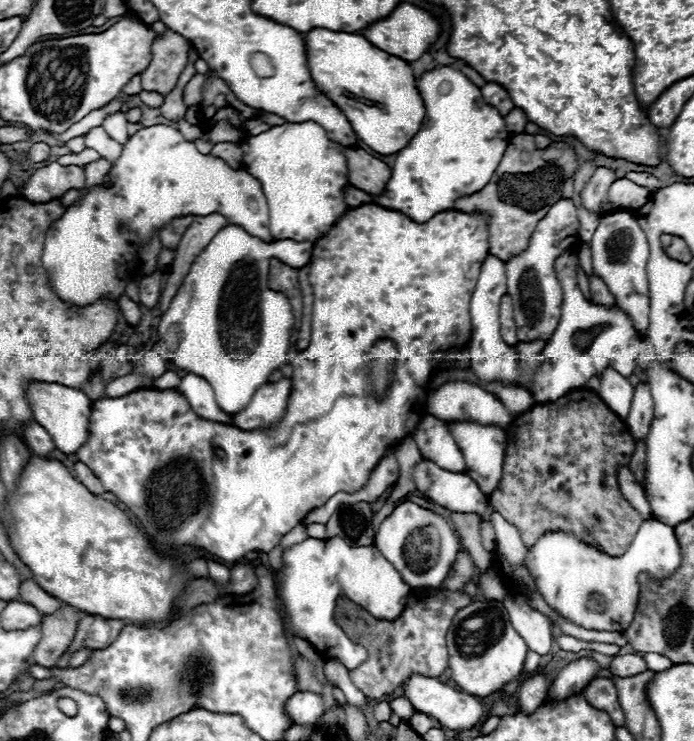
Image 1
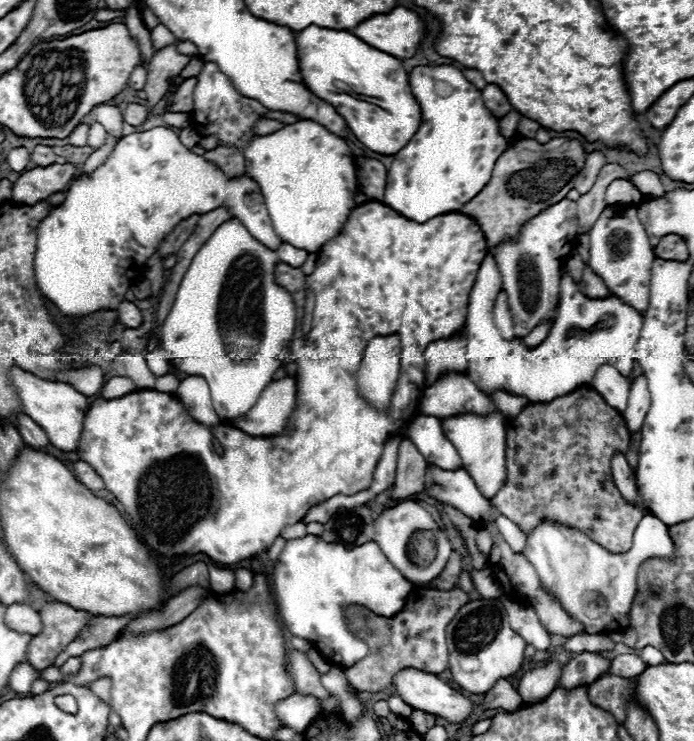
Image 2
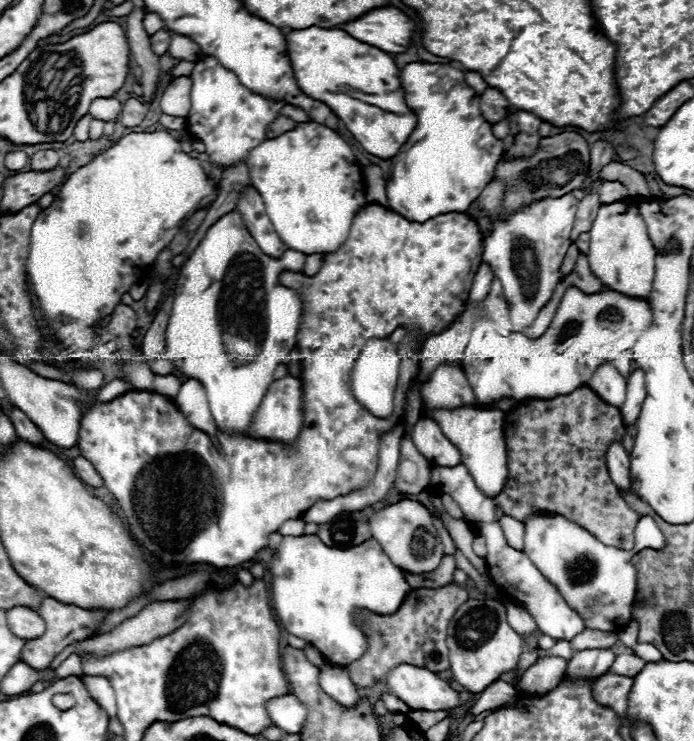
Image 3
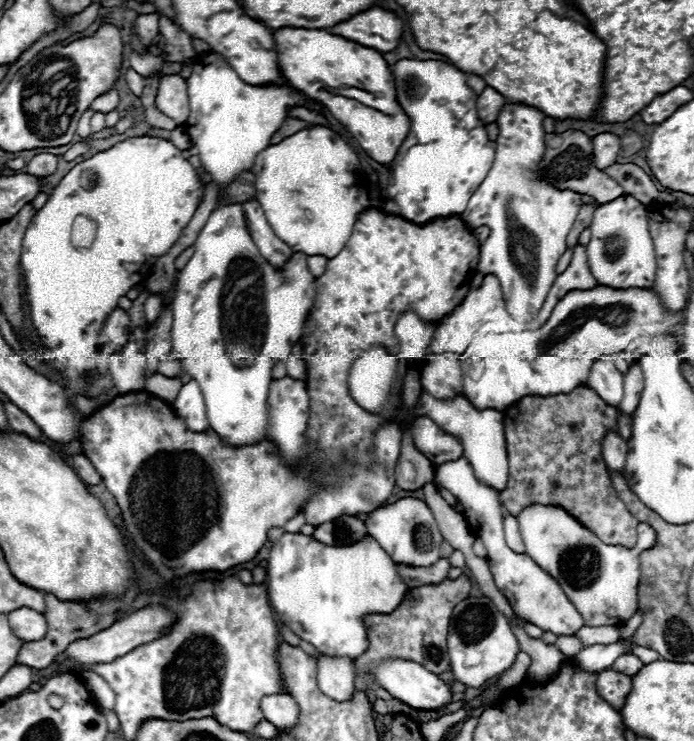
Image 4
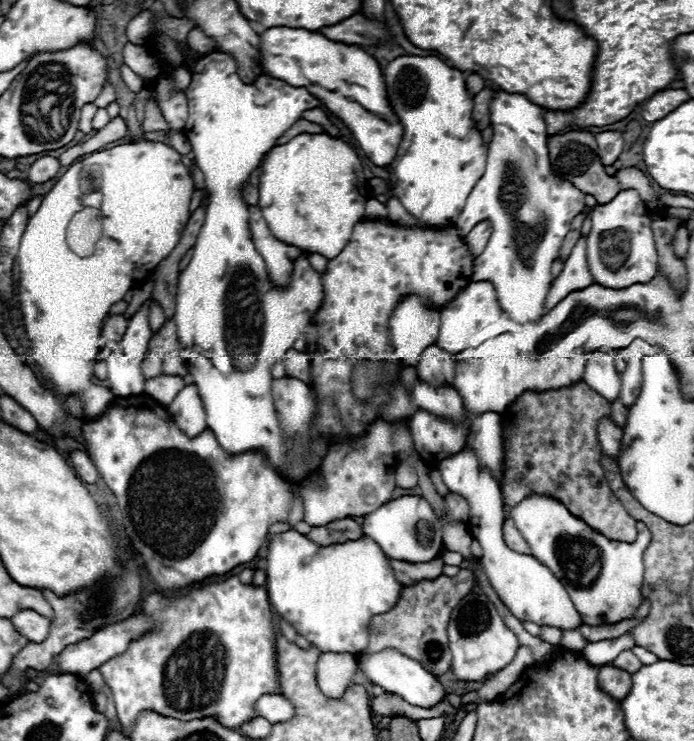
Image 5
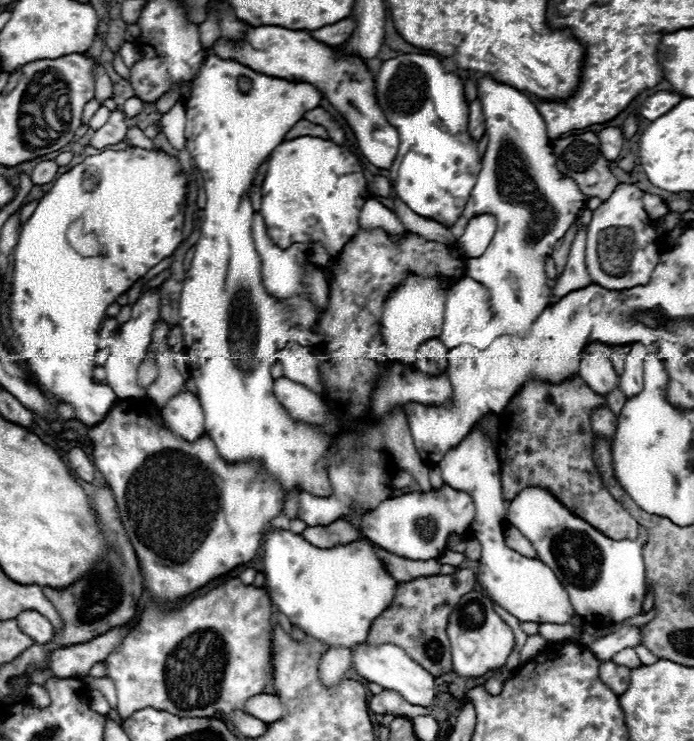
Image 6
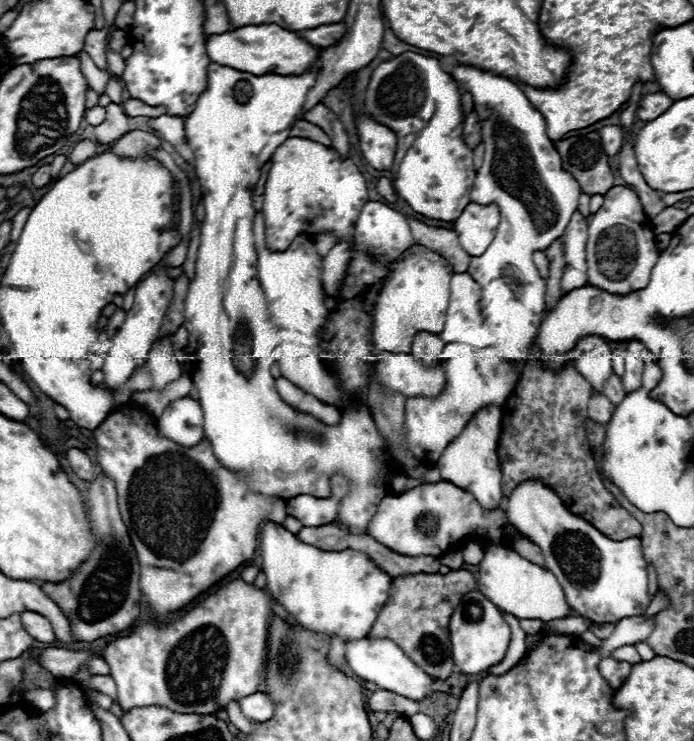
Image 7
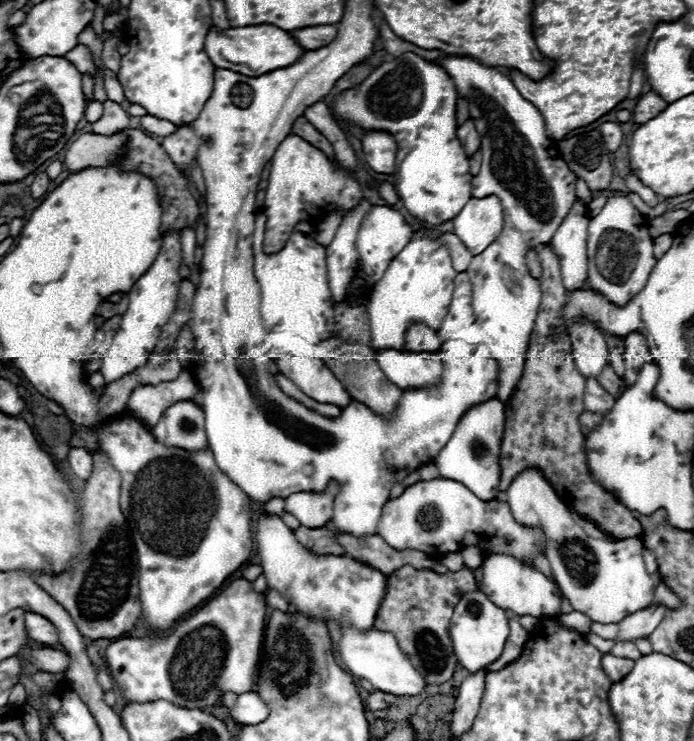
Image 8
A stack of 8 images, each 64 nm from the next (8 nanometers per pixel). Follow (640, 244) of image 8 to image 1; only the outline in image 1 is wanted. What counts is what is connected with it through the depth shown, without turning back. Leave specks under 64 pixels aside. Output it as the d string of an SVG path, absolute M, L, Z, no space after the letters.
M632 210L602 214L600 224L590 240L590 252L592 252L594 274L606 282L608 290L616 298L616 304L634 318L636 330L644 334L648 328L648 312L650 312L648 274L646 274L650 248L646 234L636 220L636 214Z

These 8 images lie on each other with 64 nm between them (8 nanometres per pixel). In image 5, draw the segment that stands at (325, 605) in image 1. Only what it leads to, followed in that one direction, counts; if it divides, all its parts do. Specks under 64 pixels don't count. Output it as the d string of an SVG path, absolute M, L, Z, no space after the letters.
M294 530L274 534L268 544L266 576L274 610L322 652L362 652L368 646L370 618L390 610L402 590L382 548L366 536L342 546L314 546Z

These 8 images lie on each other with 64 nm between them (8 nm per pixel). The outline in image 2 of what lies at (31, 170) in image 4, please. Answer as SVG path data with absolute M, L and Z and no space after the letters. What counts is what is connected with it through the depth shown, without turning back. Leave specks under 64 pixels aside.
M36 146L36 148L32 150L32 162L34 162L36 166L40 166L40 168L46 168L46 166L56 164L56 162L62 162L62 160L60 160L60 156L56 156L56 154L52 152L50 146Z

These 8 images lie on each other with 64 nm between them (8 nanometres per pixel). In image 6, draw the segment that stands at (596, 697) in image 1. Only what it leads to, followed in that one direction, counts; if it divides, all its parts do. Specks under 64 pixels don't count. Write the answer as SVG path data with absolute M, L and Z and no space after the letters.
M612 660L600 662L600 678L602 678L602 682L604 682L610 690L614 690L616 696L620 696L620 694L628 688L630 668L618 666L618 664L614 664Z

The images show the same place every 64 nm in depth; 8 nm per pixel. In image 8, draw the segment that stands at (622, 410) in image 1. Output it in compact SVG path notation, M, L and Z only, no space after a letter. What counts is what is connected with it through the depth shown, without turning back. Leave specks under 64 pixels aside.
M578 320L570 328L570 346L574 354L574 364L578 366L578 372L586 378L598 378L600 370L608 364L608 350L606 350L606 338L604 334L594 326L590 320Z

